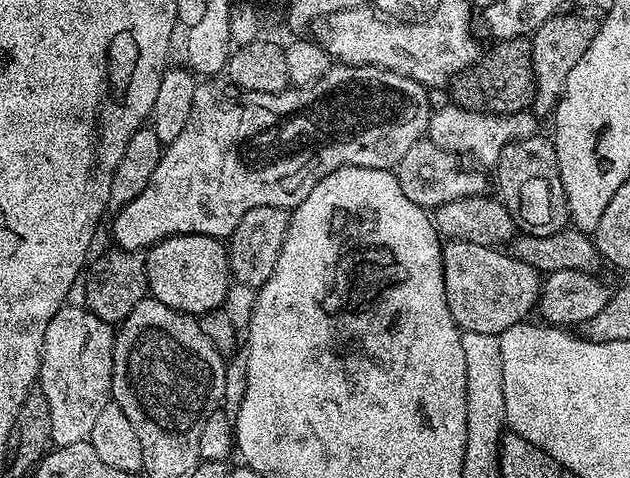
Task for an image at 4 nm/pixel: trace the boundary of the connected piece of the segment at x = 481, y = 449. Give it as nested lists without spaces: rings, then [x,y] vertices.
[[[463,332],[463,352],[466,357],[467,444],[473,454],[483,454],[489,462],[497,462],[500,436],[505,426],[504,392],[500,370],[499,339],[489,333]]]

